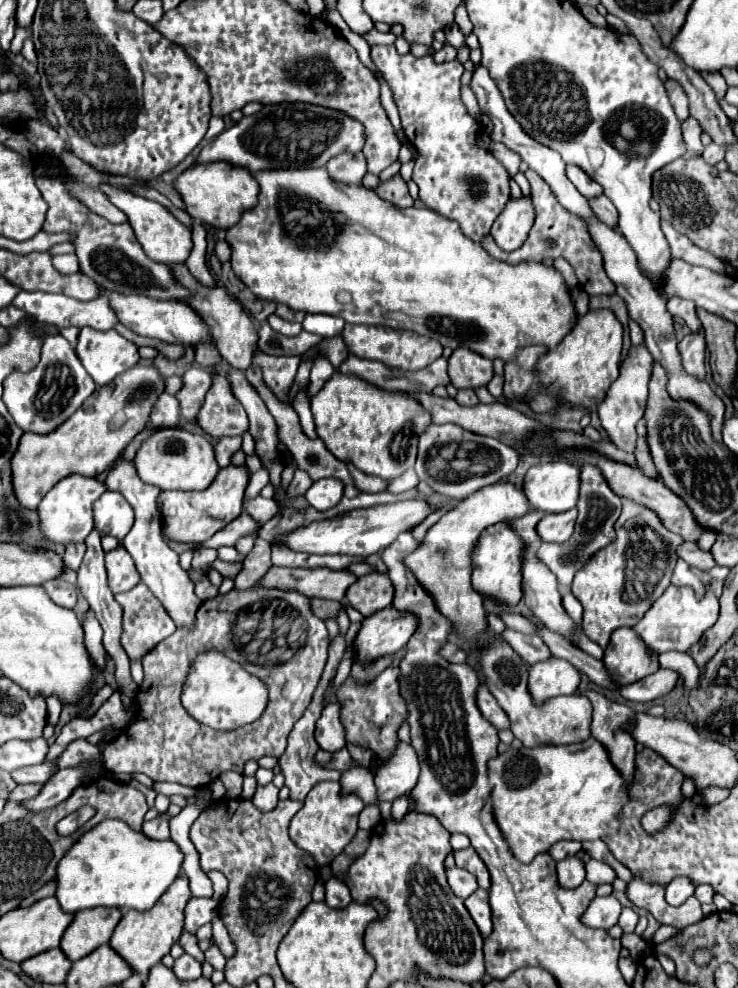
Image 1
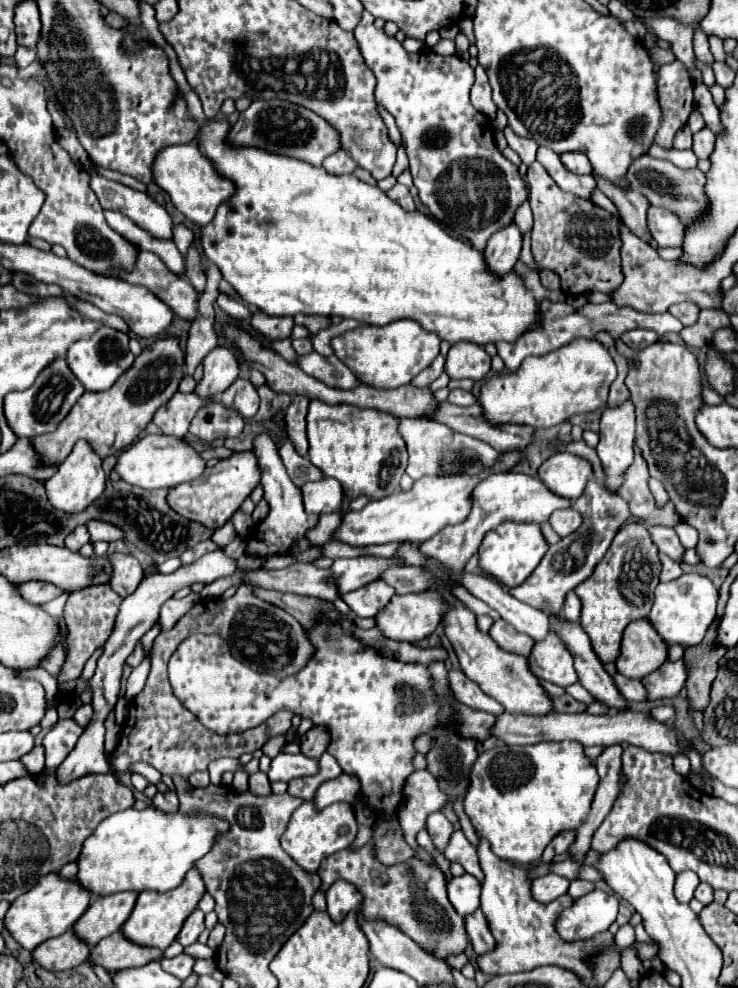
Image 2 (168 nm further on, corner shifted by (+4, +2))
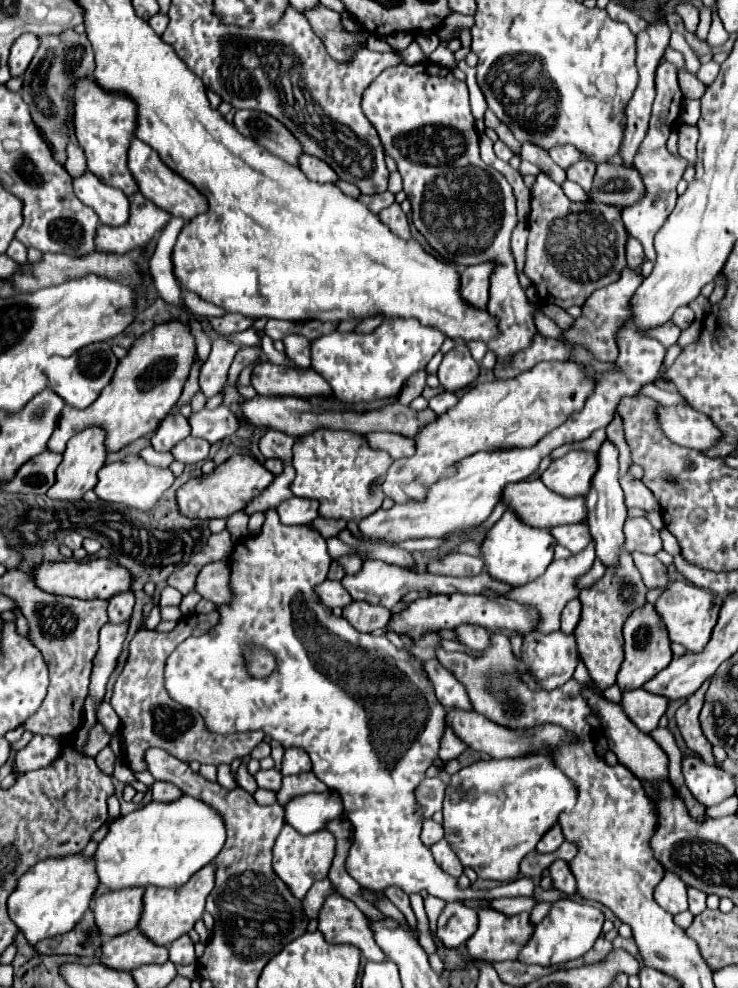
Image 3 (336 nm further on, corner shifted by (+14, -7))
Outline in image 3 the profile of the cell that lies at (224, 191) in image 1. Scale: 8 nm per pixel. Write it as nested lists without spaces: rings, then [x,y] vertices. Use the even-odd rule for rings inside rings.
[[[134,140],[128,152],[128,168],[134,174],[140,192],[150,198],[158,208],[166,210],[172,216],[178,216],[182,220],[192,220],[198,214],[204,214],[208,210],[208,200],[202,196],[202,192],[198,192],[198,188],[194,188],[188,180],[184,180],[180,174],[176,174],[174,170],[170,170],[162,158],[156,154],[156,150],[150,150],[150,146],[142,140]]]

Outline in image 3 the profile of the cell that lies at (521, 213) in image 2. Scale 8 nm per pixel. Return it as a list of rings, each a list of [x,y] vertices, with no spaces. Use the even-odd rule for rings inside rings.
[[[520,222],[512,232],[512,256],[516,260],[516,272],[518,274],[522,274],[522,270],[524,270],[526,240],[528,240],[528,226],[526,226],[526,222]]]

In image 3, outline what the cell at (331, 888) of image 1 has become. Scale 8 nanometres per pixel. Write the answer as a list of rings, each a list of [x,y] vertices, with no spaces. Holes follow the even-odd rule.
[[[332,894],[330,898],[326,898],[318,914],[318,930],[330,944],[352,944],[360,948],[360,952],[370,962],[386,960],[374,940],[368,916],[362,914],[352,900],[340,894]]]

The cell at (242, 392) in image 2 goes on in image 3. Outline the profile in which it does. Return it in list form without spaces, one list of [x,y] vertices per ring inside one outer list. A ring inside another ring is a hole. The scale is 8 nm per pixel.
[[[218,406],[216,410],[200,410],[190,416],[192,436],[206,438],[210,444],[232,436],[240,428],[242,420],[228,406]]]

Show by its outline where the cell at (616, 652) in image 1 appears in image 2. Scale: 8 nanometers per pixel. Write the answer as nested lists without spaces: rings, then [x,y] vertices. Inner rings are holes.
[[[644,619],[632,621],[622,637],[622,653],[616,659],[618,673],[630,679],[644,679],[668,659],[668,645]]]

